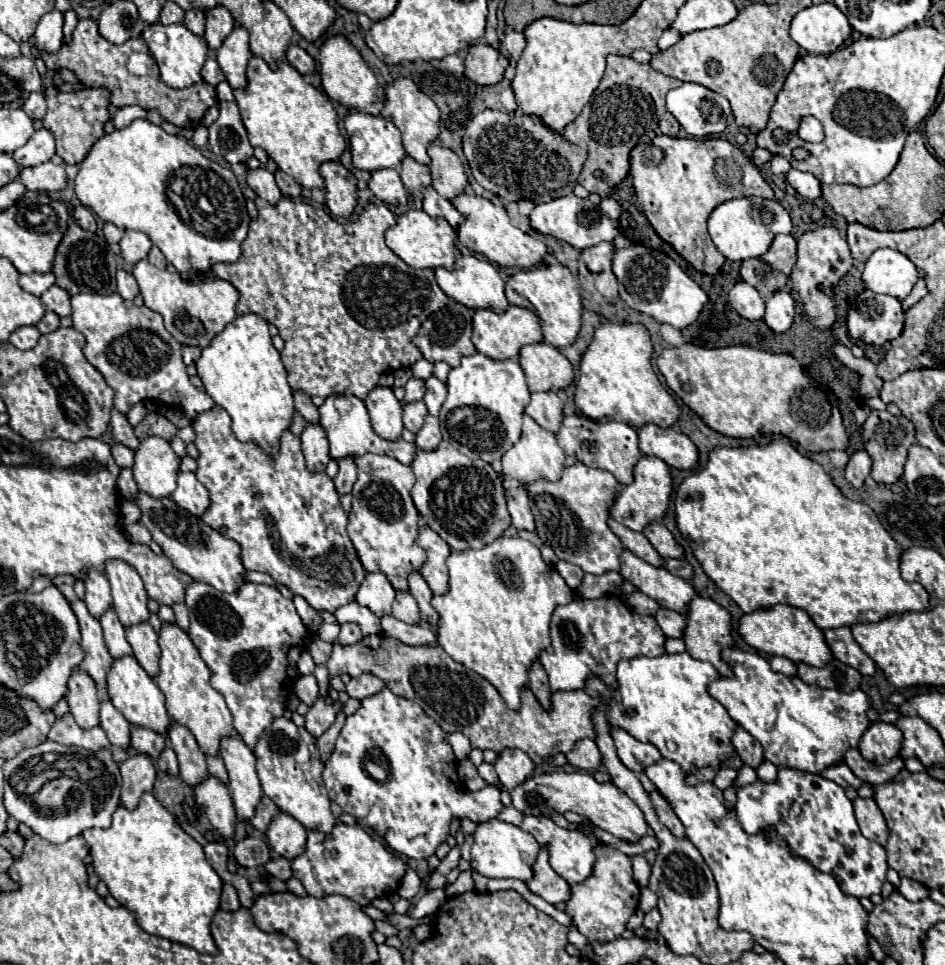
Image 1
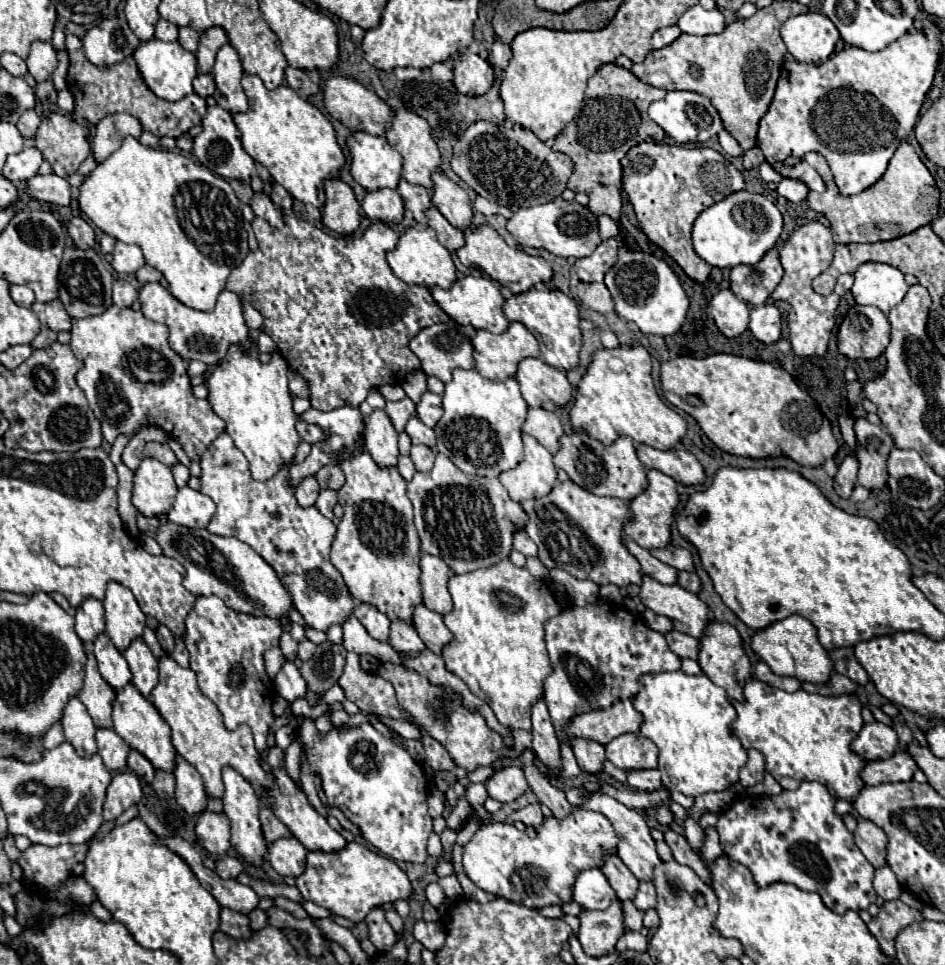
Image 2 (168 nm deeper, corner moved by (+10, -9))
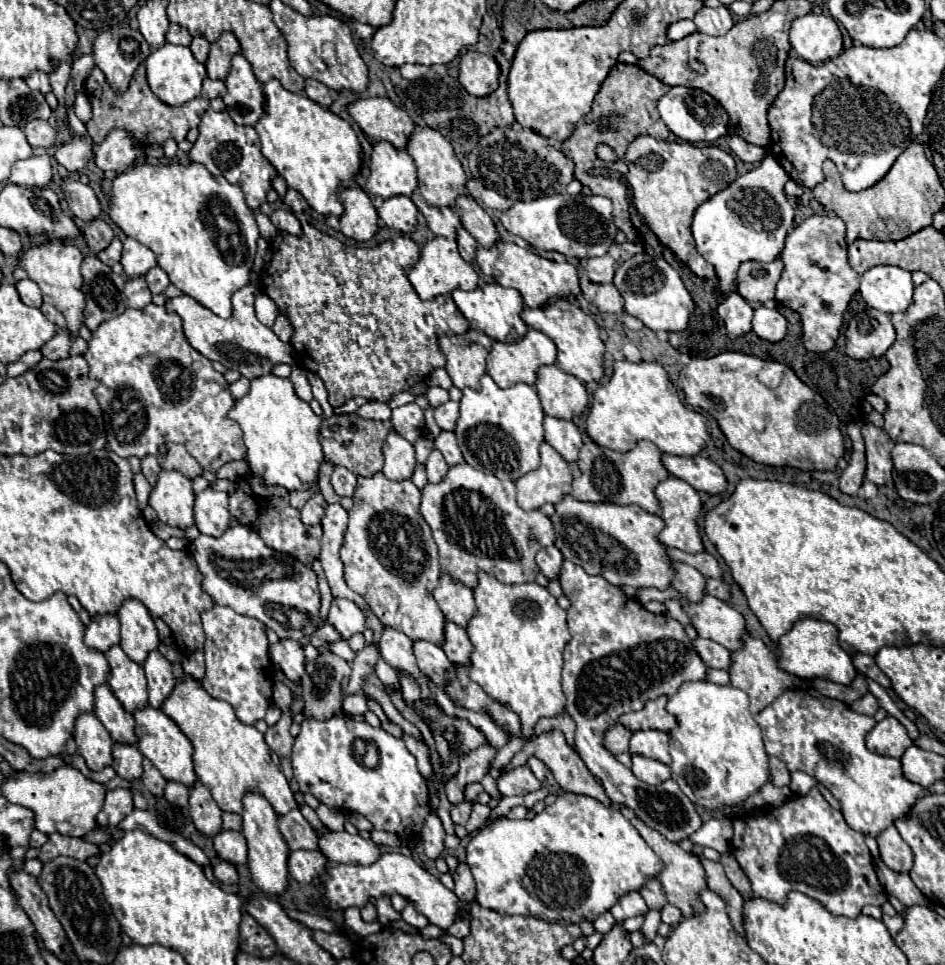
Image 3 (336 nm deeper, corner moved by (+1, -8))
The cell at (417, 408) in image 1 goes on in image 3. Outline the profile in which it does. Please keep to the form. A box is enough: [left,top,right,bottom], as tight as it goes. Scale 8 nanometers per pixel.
[434,432,464,466]

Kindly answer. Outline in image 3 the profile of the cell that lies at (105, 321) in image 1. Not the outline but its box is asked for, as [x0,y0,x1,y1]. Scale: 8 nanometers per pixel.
[84,304,246,472]

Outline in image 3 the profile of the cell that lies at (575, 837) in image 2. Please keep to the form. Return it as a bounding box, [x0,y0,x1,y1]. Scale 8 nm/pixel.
[466,792,662,924]

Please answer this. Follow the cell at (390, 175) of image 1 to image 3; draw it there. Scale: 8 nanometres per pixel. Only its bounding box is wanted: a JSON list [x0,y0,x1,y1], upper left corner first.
[378,194,418,234]

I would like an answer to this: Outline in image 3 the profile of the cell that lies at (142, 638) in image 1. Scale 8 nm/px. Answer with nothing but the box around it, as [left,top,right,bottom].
[142,650,176,708]

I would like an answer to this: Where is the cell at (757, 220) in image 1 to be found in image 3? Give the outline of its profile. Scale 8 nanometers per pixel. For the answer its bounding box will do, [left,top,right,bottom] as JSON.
[692,154,794,292]

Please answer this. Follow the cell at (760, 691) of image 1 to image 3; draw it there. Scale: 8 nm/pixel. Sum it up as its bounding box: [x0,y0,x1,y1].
[754,688,928,836]

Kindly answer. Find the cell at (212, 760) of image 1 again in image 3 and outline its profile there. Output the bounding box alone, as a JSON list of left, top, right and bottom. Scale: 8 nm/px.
[222,812,242,830]

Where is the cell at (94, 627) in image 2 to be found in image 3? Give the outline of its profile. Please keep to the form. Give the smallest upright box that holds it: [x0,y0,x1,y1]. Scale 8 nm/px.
[84,614,120,652]

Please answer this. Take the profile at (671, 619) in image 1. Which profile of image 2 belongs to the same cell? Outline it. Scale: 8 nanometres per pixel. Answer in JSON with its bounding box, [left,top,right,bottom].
[665,631,699,659]

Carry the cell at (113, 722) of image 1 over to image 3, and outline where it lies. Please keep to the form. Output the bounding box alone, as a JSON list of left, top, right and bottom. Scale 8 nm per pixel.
[112,742,142,780]

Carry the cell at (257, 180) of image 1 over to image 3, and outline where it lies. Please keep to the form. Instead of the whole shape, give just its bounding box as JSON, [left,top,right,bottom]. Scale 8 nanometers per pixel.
[270,208,302,236]

